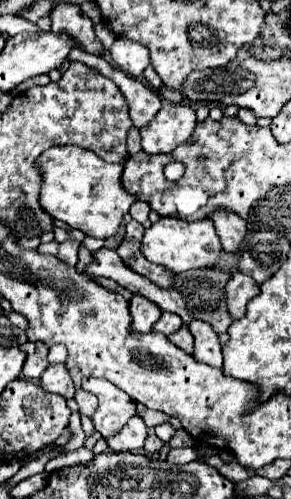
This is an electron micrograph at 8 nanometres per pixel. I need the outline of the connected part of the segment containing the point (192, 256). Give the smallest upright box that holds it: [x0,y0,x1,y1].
[141,217,221,273]

